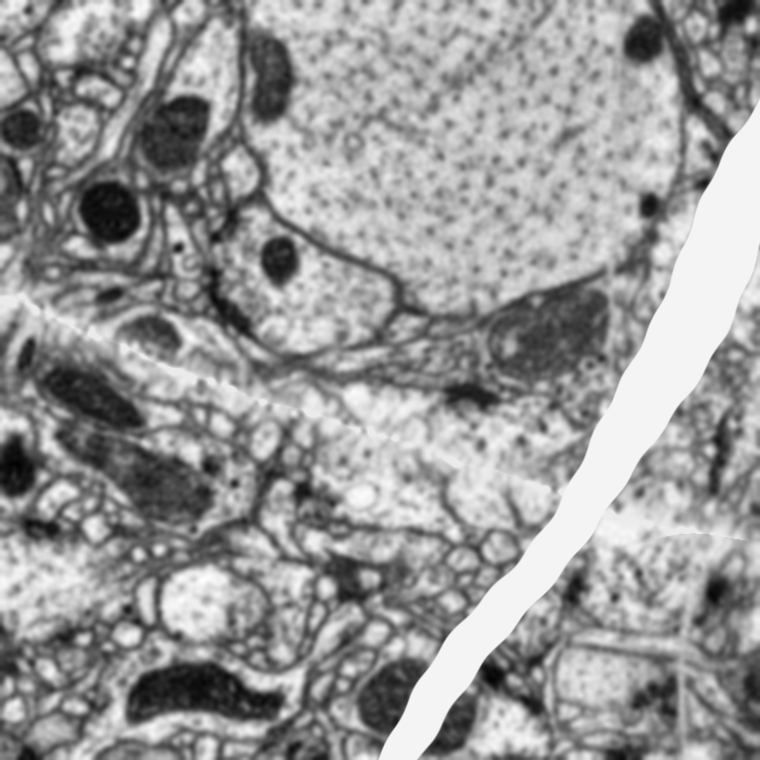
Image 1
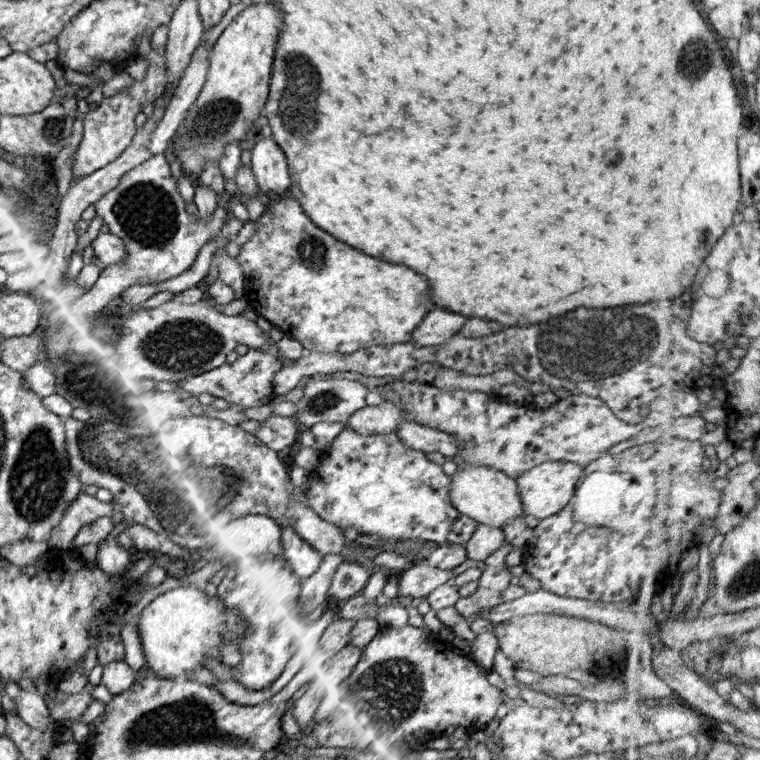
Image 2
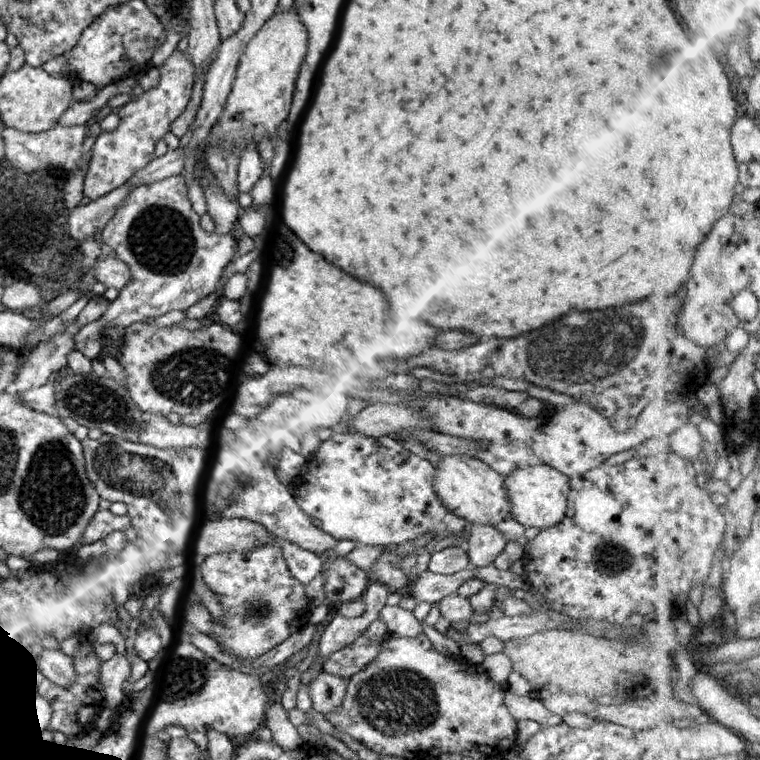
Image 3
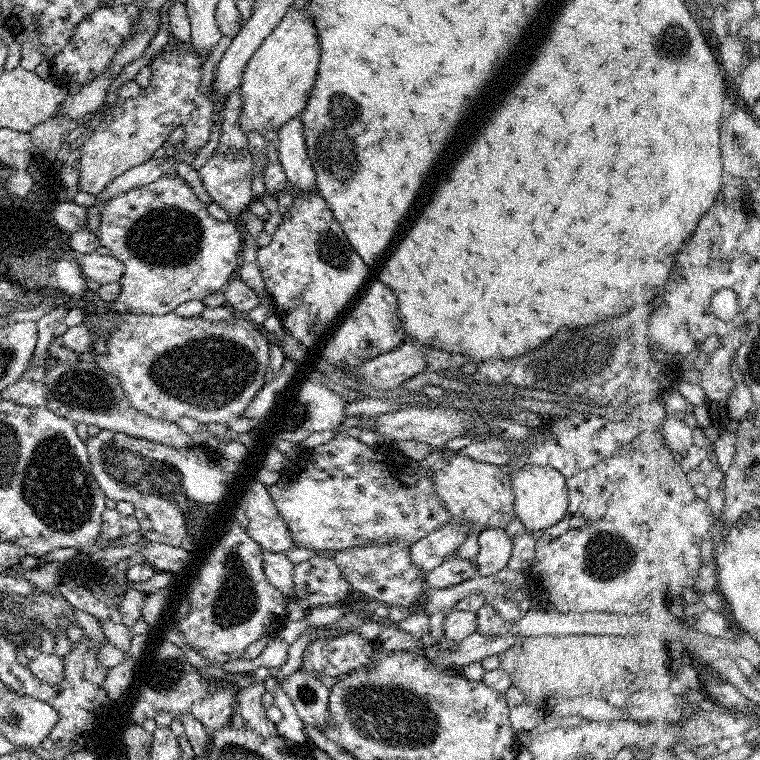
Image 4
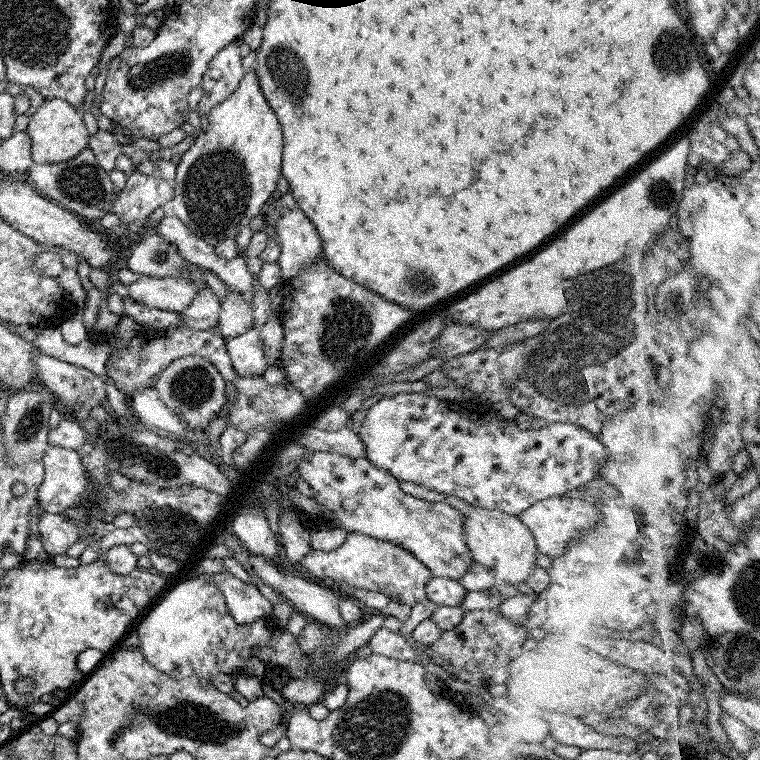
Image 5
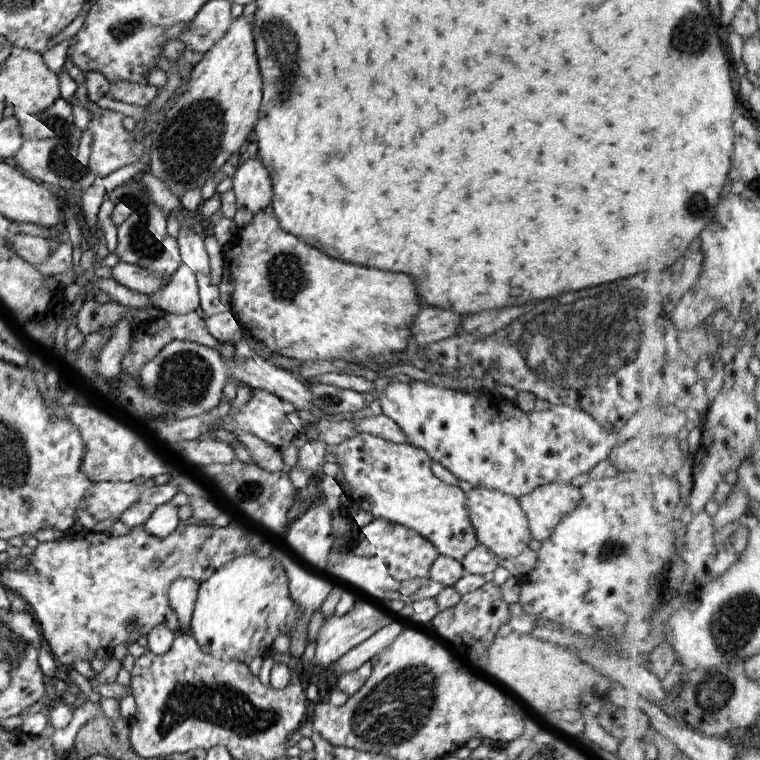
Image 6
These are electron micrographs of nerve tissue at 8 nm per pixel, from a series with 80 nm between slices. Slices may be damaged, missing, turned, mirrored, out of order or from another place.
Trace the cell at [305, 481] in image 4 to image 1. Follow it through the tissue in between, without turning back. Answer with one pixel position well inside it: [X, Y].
[353, 480]

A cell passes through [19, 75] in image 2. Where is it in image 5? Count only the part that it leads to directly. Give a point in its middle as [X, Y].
[59, 135]

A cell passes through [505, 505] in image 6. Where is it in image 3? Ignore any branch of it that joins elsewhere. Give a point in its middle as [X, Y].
[466, 486]

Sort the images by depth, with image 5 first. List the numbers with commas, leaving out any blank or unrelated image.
5, 6, 1, 2, 3, 4

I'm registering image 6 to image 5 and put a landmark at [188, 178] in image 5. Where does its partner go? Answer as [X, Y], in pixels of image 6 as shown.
[165, 135]

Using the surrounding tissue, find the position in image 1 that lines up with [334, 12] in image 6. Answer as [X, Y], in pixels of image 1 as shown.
[321, 15]

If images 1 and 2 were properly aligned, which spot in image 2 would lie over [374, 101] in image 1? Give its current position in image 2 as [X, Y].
[405, 121]

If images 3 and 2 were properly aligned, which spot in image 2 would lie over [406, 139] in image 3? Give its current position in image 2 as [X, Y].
[437, 151]

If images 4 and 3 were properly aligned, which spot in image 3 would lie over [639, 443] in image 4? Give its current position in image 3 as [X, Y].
[650, 446]

